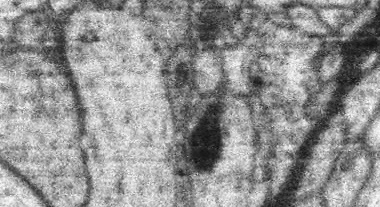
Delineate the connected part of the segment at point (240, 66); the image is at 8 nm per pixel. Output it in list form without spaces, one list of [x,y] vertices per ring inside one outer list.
[[[245,29],[240,35],[238,43],[232,46],[222,45],[224,58],[224,81],[231,89],[239,89],[251,94],[255,89],[255,82],[249,78],[249,65],[257,61],[262,55],[265,45],[258,29]]]

